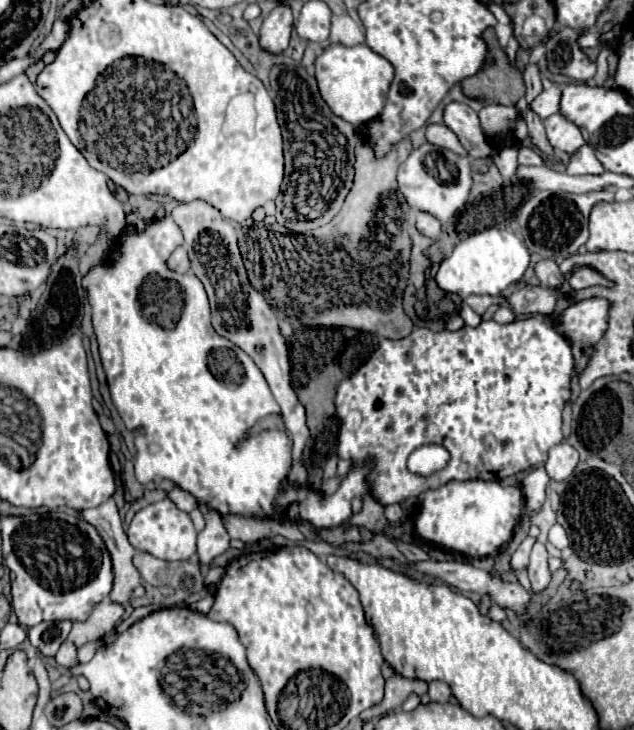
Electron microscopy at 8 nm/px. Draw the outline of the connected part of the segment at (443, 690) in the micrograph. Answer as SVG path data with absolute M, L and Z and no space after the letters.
M435 680L435 682L429 684L429 698L431 698L433 702L445 704L445 702L451 700L451 688L449 688L445 682Z

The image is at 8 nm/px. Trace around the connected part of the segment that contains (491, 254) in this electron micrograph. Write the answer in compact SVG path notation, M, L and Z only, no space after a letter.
M485 228L461 240L453 254L445 258L435 276L437 284L445 292L455 292L461 298L469 294L503 294L509 286L517 284L525 270L531 266L531 254L523 240L509 228Z

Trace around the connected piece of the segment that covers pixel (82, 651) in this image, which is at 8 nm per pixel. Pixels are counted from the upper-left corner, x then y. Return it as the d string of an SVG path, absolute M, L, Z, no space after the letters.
M101 638L101 640L97 640L97 642L91 642L91 644L81 646L81 648L79 648L79 662L89 662L89 660L95 656L95 652L97 652L103 644L105 644L105 638Z

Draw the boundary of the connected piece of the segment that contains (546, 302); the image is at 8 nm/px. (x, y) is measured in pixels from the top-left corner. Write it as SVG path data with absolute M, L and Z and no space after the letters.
M525 286L509 296L509 306L513 314L541 314L553 316L555 312L555 296L549 288L533 288Z

